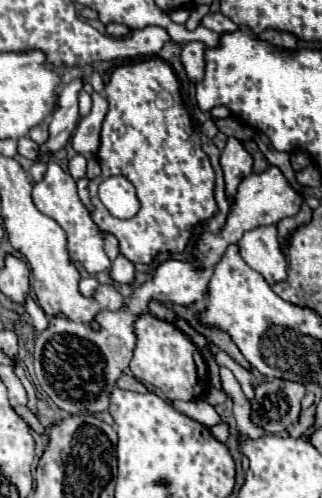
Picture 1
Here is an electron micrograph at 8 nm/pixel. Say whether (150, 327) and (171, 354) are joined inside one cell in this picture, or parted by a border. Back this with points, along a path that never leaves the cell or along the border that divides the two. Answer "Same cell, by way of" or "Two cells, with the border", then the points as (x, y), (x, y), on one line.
Same cell, by way of (161, 360)

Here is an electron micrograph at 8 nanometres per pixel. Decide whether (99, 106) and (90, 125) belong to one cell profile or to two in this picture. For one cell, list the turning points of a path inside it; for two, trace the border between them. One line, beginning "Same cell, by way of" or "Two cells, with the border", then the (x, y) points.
Same cell, by way of (97, 116)

